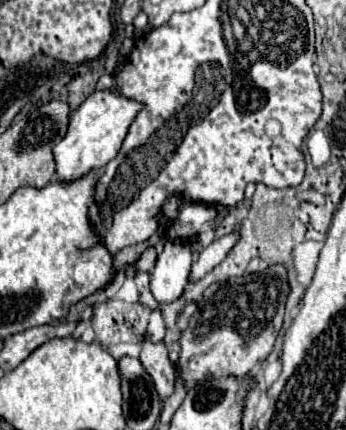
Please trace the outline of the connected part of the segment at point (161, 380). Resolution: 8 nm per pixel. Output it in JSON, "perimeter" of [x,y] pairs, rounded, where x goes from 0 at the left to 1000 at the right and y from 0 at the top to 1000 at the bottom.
{"perimeter":[[[410,793],[410,821],[405,840],[428,872],[439,877],[445,905],[457,909],[462,933],[491,923],[509,905],[509,849],[486,835],[486,816],[474,798],[439,798],[439,793]]]}

